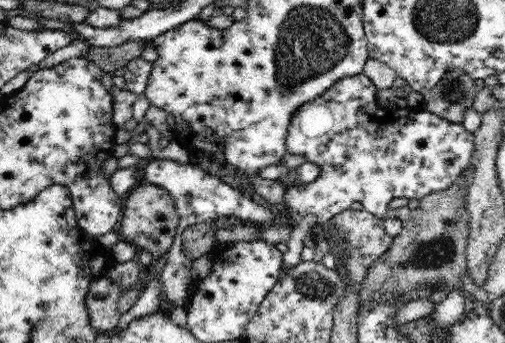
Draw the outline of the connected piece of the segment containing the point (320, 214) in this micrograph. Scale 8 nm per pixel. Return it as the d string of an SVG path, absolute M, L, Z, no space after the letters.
M363 73L343 77L335 81L333 88L313 101L303 103L291 117L285 151L295 155L304 155L307 162L319 165L319 177L307 184L286 189L284 195L286 218L291 221L290 238L287 251L282 257L282 271L289 271L301 261L303 240L313 228L329 222L338 213L349 209L354 201L359 201L365 211L384 220L387 205L397 197L420 200L429 193L445 191L453 185L461 171L472 163L474 135L459 122L450 122L422 108L401 109L396 104L382 107L377 104L376 85Z

